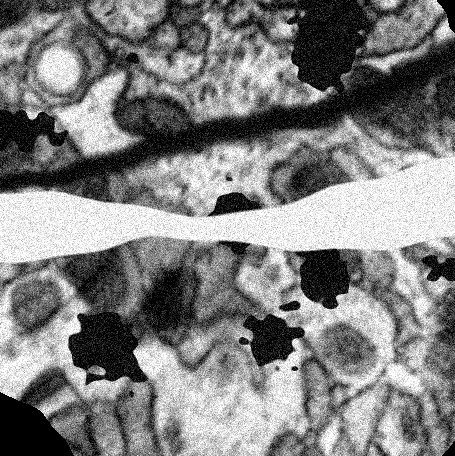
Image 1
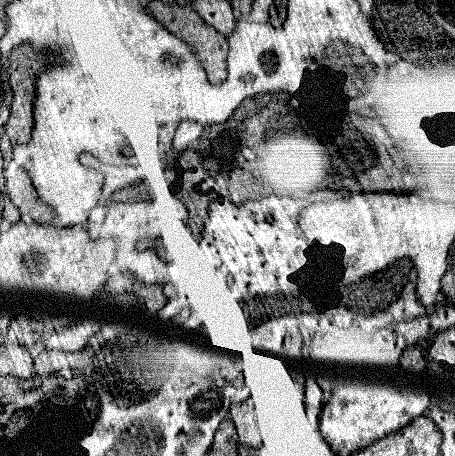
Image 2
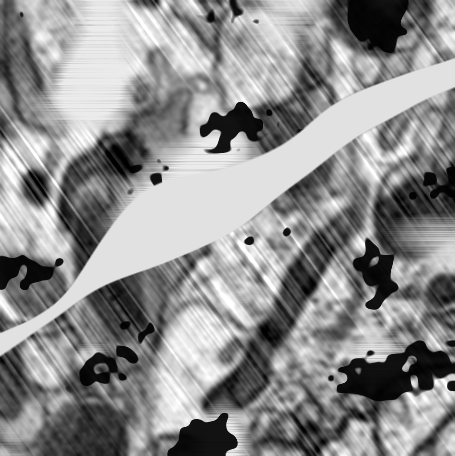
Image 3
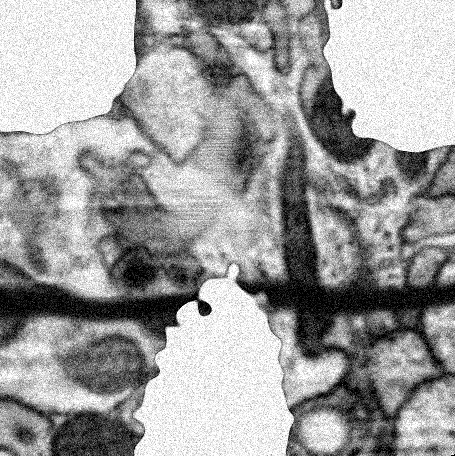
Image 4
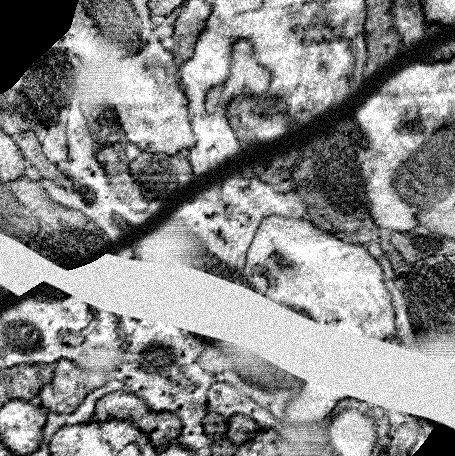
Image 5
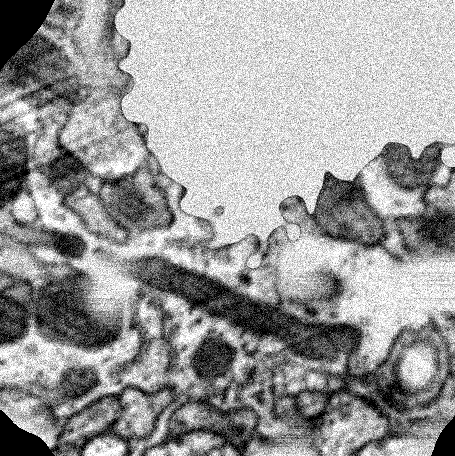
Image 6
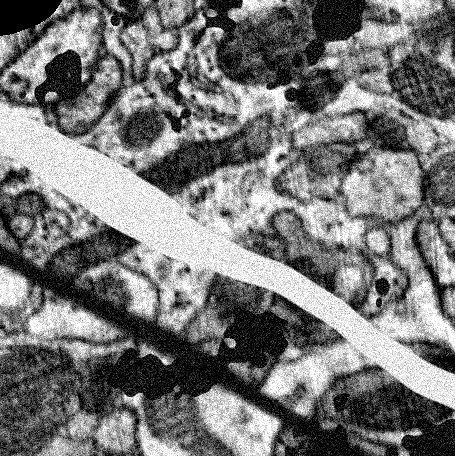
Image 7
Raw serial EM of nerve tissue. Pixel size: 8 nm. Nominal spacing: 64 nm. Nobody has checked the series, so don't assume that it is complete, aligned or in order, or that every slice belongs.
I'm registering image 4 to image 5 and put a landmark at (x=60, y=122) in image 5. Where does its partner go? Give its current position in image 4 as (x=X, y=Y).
(x=238, y=29)

